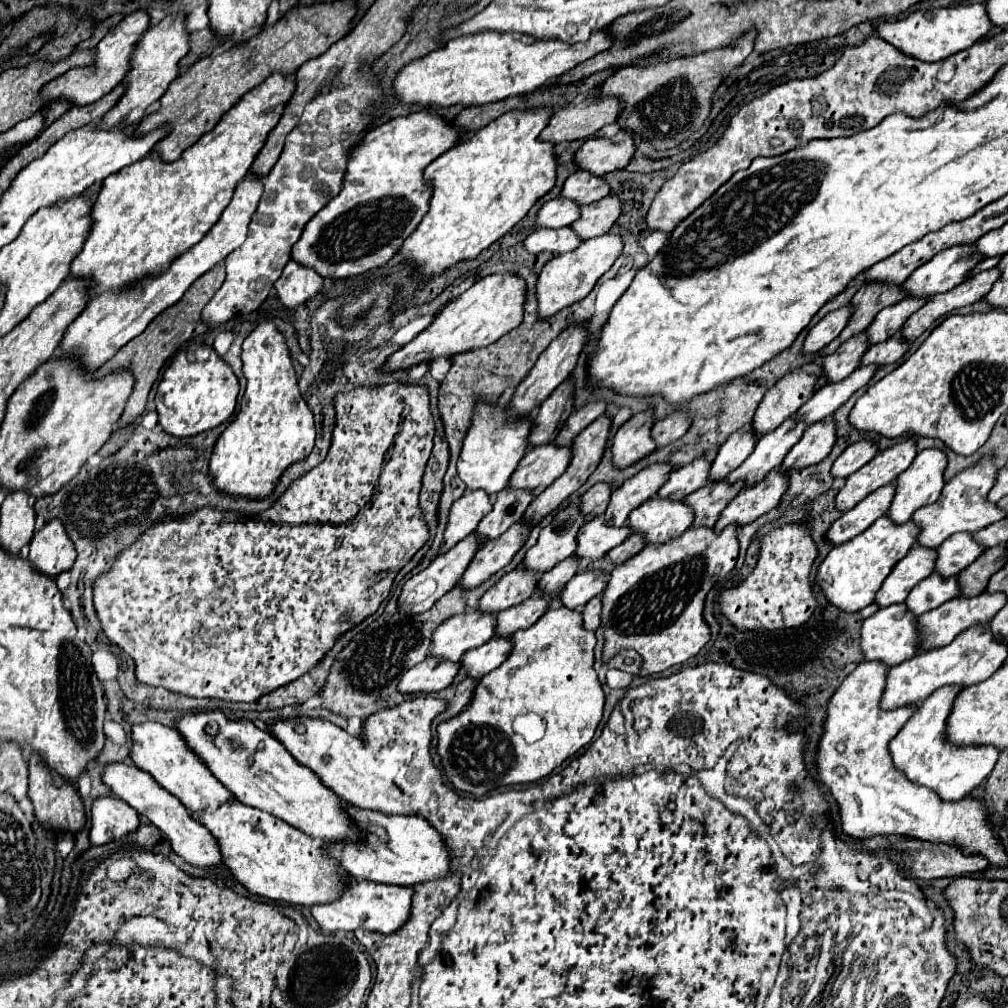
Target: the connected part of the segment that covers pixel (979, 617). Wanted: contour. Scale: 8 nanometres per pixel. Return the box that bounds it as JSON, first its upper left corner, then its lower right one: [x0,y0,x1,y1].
[919,592,1007,650]

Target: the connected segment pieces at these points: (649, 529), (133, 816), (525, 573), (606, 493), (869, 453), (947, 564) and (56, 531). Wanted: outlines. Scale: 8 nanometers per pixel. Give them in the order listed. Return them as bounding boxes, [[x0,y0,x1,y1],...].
[[629,496,693,544],[89,796,139,846],[479,568,539,612],[581,482,613,520],[831,440,877,478],[935,532,985,576],[29,518,77,578]]

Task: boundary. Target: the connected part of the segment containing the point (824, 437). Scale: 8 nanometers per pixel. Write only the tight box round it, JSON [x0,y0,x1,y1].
[781,418,837,472]

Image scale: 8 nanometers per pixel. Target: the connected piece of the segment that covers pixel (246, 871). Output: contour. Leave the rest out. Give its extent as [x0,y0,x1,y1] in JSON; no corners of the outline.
[193,800,347,906]

